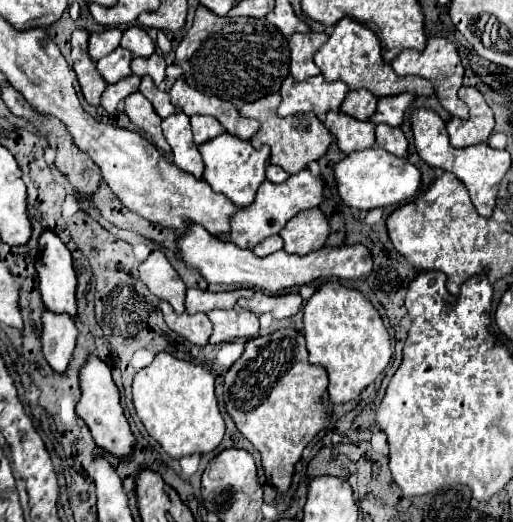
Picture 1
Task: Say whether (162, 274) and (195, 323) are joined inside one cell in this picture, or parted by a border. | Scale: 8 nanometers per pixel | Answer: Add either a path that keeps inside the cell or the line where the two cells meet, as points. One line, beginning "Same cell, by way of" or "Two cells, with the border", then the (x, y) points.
Two cells, with the border (160, 301), (165, 301), (171, 304), (173, 310), (176, 312), (176, 315), (183, 314), (183, 312), (186, 311)

